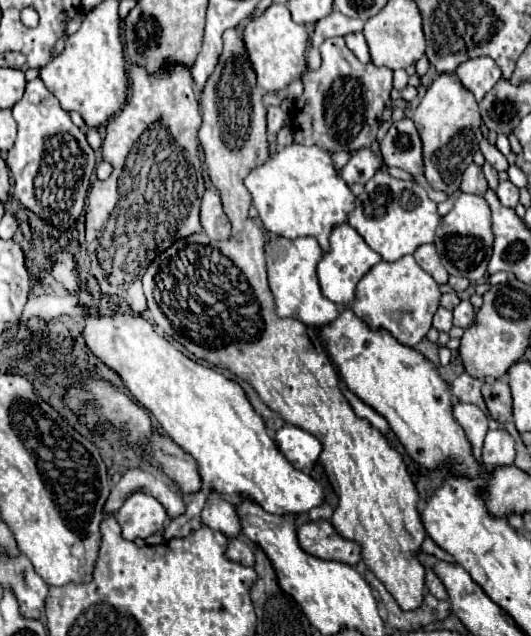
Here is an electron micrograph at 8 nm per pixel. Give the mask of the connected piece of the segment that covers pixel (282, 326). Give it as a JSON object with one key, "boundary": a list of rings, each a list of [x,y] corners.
{"boundary":[[[234,27],[234,29],[228,29],[224,31],[222,35],[224,39],[224,47],[222,47],[222,53],[218,57],[218,65],[214,67],[214,73],[208,77],[204,89],[202,89],[202,97],[200,97],[200,111],[202,111],[202,127],[198,131],[198,139],[200,139],[200,145],[202,145],[202,151],[204,151],[204,163],[206,163],[206,169],[208,169],[208,177],[212,183],[218,183],[218,189],[220,189],[220,195],[222,195],[222,205],[224,205],[224,211],[232,223],[232,237],[226,239],[226,241],[212,241],[208,239],[206,233],[198,233],[198,235],[190,235],[188,239],[178,239],[168,251],[160,253],[152,265],[148,267],[148,271],[144,273],[142,277],[142,283],[144,283],[144,293],[146,293],[146,299],[148,299],[148,313],[150,313],[150,319],[152,323],[162,329],[166,335],[170,335],[172,339],[176,339],[180,345],[184,345],[196,359],[202,359],[202,361],[208,361],[210,365],[214,367],[220,367],[220,369],[228,369],[230,373],[238,375],[240,379],[244,379],[246,383],[250,383],[258,397],[272,409],[276,411],[278,415],[282,415],[282,419],[290,425],[296,425],[304,431],[308,431],[310,435],[314,435],[320,443],[322,443],[322,453],[318,457],[318,461],[324,465],[324,471],[338,495],[338,507],[332,515],[332,527],[336,529],[336,533],[348,541],[354,541],[360,545],[360,557],[362,561],[366,563],[366,567],[384,583],[384,587],[388,589],[388,593],[398,601],[400,609],[402,611],[412,611],[412,609],[418,609],[422,599],[424,599],[424,567],[418,559],[418,553],[420,553],[420,545],[422,541],[426,539],[426,531],[424,531],[424,525],[422,525],[422,519],[420,519],[420,513],[418,513],[418,493],[416,493],[416,487],[406,471],[406,465],[402,461],[402,455],[392,449],[388,445],[388,441],[382,437],[382,433],[378,429],[374,429],[366,419],[360,419],[354,409],[350,407],[350,403],[346,401],[346,397],[342,395],[340,387],[338,387],[338,375],[332,367],[332,363],[328,361],[328,355],[326,351],[322,349],[318,337],[316,337],[316,329],[312,327],[306,327],[304,323],[296,321],[296,319],[282,319],[276,315],[276,305],[274,305],[274,297],[272,297],[272,291],[268,287],[268,279],[266,279],[266,263],[264,263],[264,233],[262,229],[248,217],[248,207],[250,207],[250,193],[244,185],[244,175],[248,175],[248,171],[252,167],[256,167],[256,163],[264,163],[264,159],[268,159],[268,141],[266,141],[266,107],[262,103],[262,97],[264,97],[264,91],[256,85],[256,73],[252,69],[252,63],[248,59],[248,49],[244,45],[244,39],[242,39],[242,27]]]}

